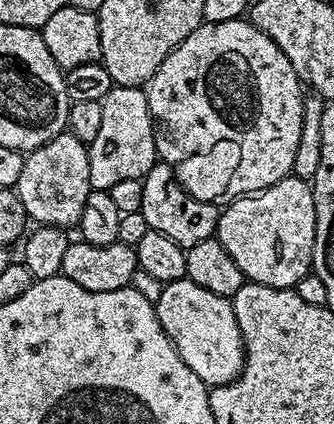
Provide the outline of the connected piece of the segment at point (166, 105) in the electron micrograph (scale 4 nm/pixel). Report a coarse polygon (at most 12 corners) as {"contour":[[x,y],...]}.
{"contour":[[243,17],[146,84],[156,153],[203,202],[292,174],[305,91]]}

